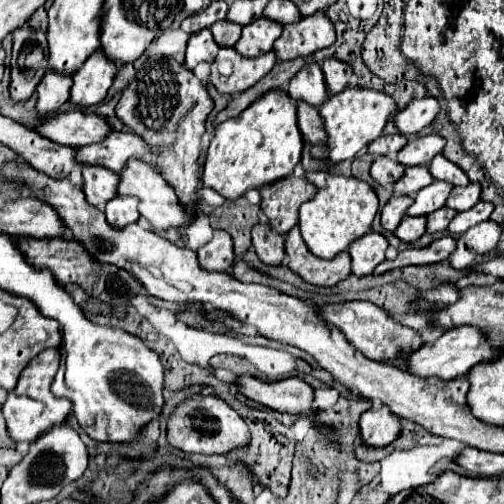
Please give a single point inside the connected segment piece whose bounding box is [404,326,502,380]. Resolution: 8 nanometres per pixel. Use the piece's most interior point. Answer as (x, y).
(456, 351)

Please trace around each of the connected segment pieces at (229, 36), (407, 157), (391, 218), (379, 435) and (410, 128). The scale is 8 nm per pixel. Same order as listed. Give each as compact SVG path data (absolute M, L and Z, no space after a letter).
M220 20L218 24L212 24L212 36L216 38L216 42L220 46L234 46L240 38L240 32L242 32L242 26L236 24L236 22L230 22L230 20Z
M428 134L418 138L416 142L408 142L400 152L398 152L398 160L404 166L422 166L422 164L430 164L430 160L442 152L442 148L446 146L446 138L438 136L438 134Z
M392 196L382 210L382 226L386 230L396 230L402 218L406 216L406 210L410 208L412 200L412 196Z
M388 406L366 410L360 418L360 442L364 446L380 448L388 446L392 440L396 440L400 434L400 422L392 416Z
M426 96L420 100L412 100L408 108L400 110L394 120L400 134L416 134L422 128L430 126L432 120L440 114L440 102L434 96Z

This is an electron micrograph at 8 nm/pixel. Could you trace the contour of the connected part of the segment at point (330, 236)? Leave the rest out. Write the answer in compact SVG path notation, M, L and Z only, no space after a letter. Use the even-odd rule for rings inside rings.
M328 174L326 186L316 192L316 196L300 206L300 230L308 250L320 258L334 258L338 252L346 250L354 240L364 236L378 212L378 196L374 188L354 176L334 176Z

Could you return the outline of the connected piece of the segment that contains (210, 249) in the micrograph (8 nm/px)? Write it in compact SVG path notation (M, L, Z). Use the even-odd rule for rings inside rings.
M214 230L214 238L198 250L198 264L204 270L228 272L232 274L232 238L224 230Z

